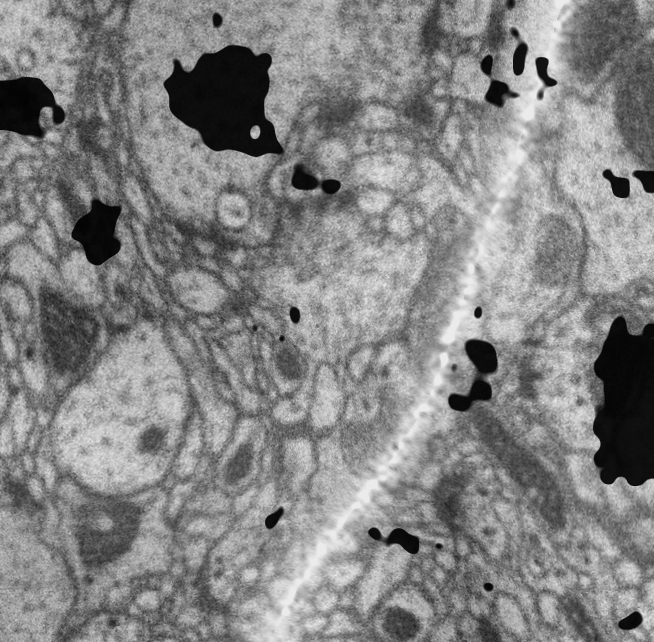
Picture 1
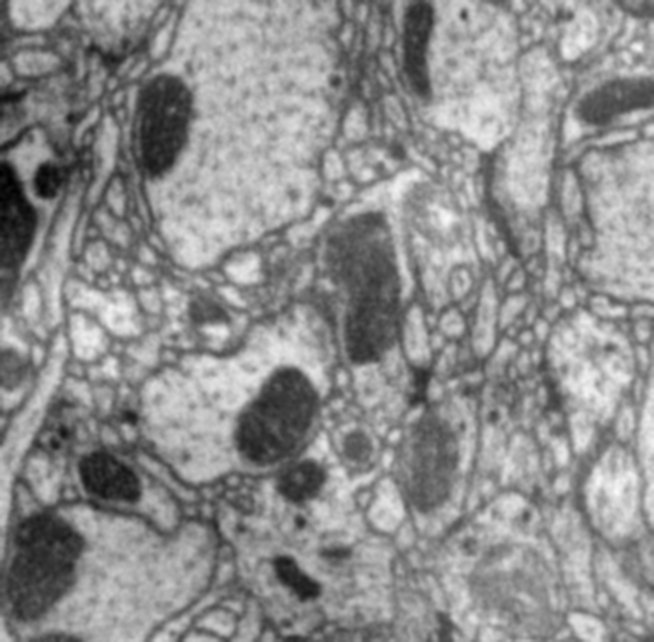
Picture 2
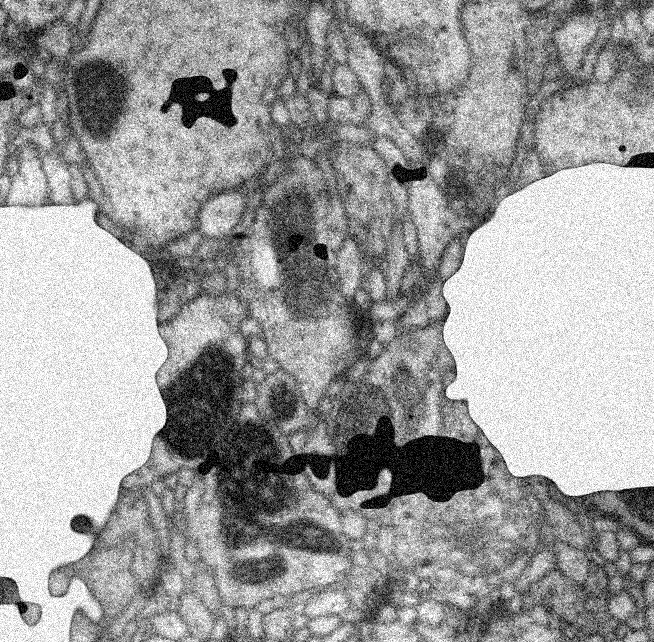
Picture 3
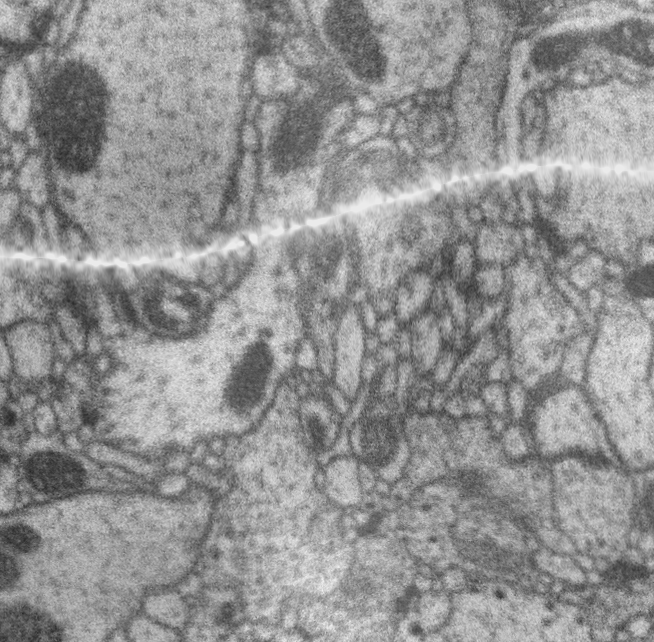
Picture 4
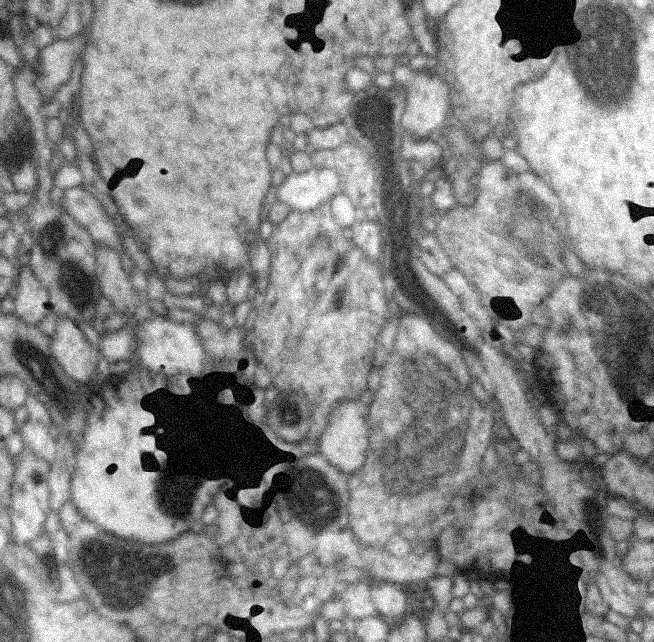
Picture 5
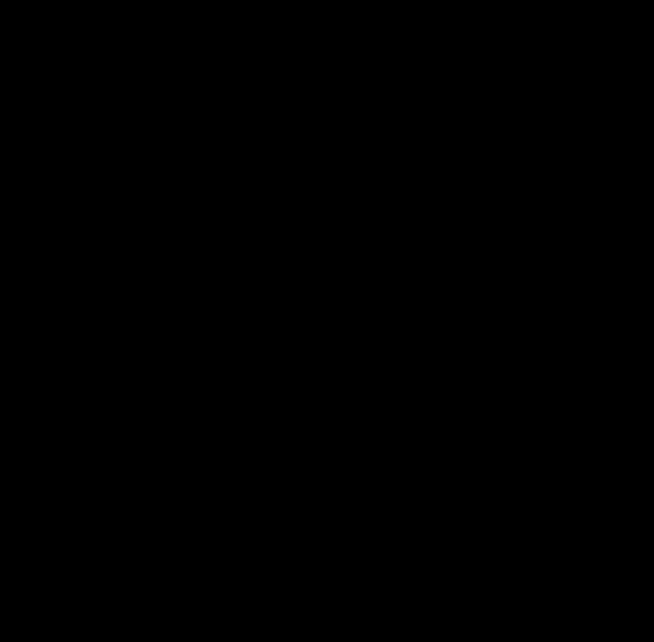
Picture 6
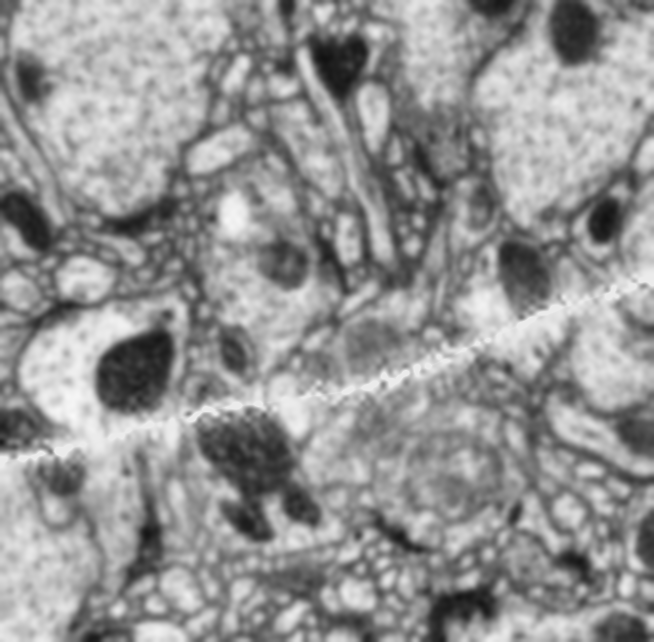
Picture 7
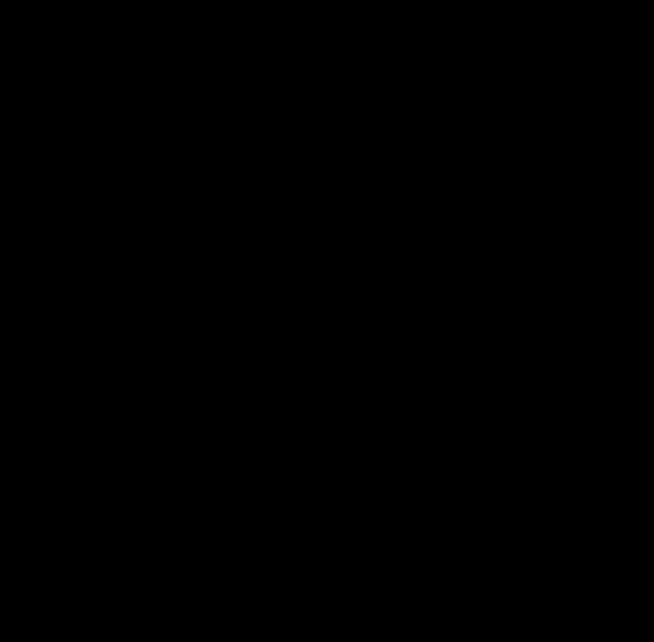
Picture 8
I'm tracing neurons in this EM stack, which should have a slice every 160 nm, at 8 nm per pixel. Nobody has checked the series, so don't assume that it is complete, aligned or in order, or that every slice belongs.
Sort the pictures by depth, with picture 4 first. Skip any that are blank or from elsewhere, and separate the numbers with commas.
4, 2, 3, 7, 5, 1

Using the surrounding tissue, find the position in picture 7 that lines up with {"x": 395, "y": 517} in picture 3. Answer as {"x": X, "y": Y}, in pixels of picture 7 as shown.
{"x": 371, "y": 473}

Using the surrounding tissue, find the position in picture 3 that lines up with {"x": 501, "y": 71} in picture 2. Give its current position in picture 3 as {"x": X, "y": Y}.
{"x": 453, "y": 20}

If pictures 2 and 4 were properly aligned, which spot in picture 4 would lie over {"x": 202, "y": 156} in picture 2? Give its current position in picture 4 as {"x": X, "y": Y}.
{"x": 125, "y": 144}

